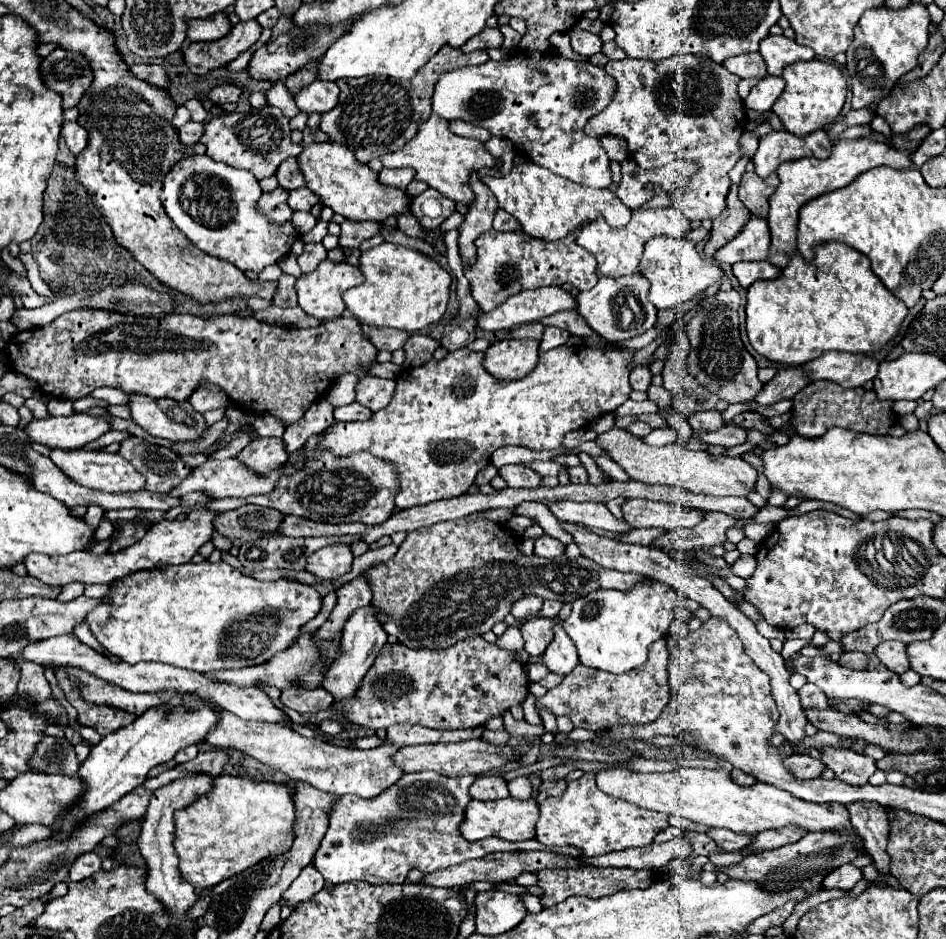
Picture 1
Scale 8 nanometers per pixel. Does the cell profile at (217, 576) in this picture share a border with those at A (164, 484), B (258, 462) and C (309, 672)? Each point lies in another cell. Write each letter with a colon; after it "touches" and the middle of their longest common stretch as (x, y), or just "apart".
A: apart
B: apart
C: touches (248, 665)

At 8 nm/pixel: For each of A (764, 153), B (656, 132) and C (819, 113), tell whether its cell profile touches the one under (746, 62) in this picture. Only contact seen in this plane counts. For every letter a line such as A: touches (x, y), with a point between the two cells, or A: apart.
A: apart
B: touches (730, 72)
C: apart

